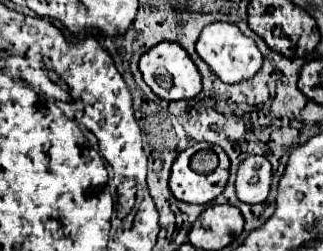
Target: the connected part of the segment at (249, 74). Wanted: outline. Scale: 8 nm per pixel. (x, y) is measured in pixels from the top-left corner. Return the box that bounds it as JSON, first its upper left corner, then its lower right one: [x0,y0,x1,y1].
[195,22,263,84]

